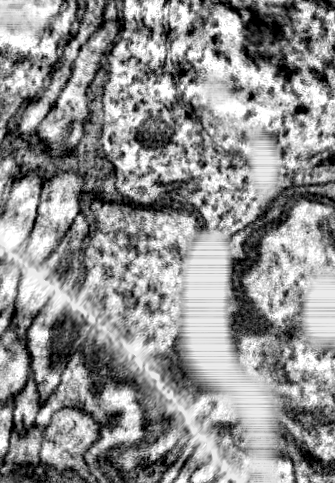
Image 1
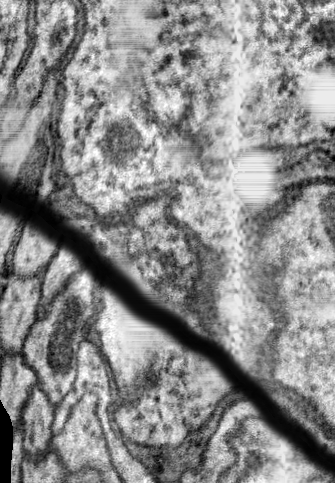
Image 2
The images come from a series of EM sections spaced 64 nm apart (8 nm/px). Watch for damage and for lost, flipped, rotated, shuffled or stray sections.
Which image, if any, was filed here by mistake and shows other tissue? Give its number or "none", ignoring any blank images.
none

